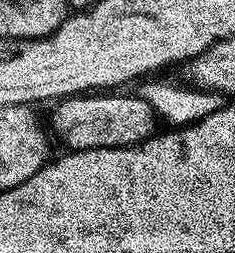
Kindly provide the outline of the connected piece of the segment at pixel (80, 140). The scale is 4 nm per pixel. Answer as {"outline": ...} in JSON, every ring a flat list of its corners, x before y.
{"outline":[[90,92,85,96,71,96,61,99,53,107,50,114,50,126,54,134,66,145,67,151,91,150,92,148,124,148,125,146,137,146,145,142,147,138,155,133,156,115,141,96,137,93,122,94,126,92]]}

